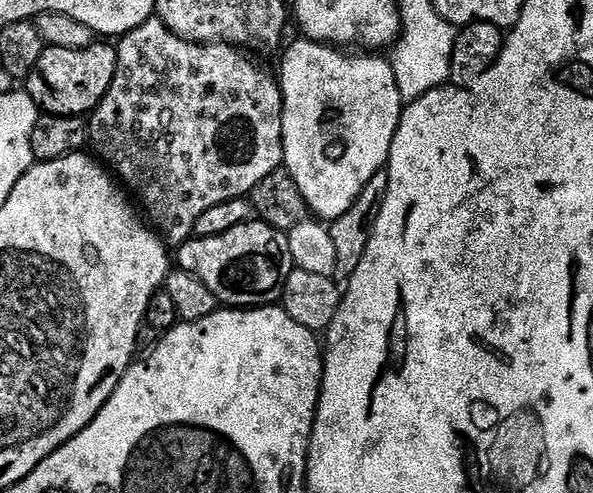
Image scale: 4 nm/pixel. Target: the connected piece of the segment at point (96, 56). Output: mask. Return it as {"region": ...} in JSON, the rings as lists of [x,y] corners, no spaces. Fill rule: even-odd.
{"region":[[[96,41],[89,47],[84,48],[60,48],[54,46],[45,46],[39,52],[38,58],[34,64],[34,75],[40,78],[40,83],[44,86],[44,91],[52,95],[52,103],[60,107],[64,115],[84,115],[96,110],[96,106],[104,99],[104,94],[108,91],[108,86],[112,83],[112,78],[116,72],[116,51],[108,48],[109,45],[104,41]]]}

